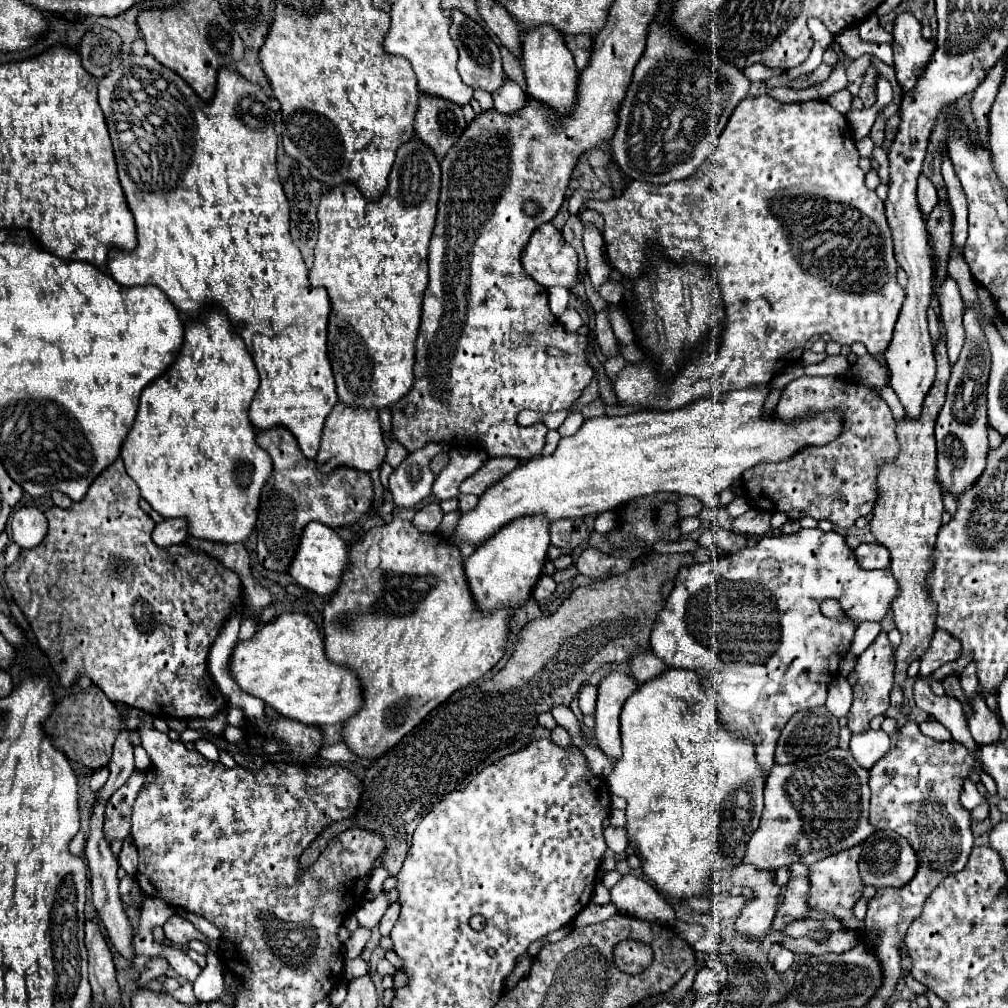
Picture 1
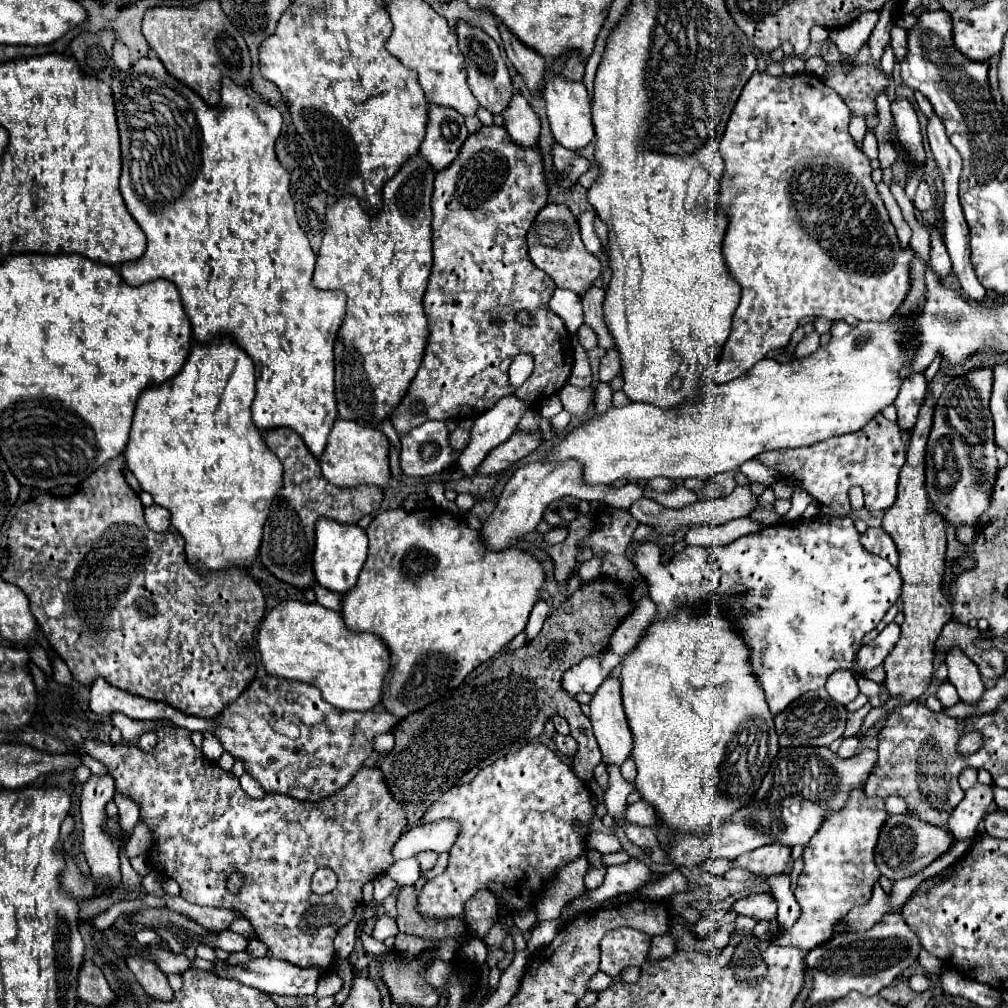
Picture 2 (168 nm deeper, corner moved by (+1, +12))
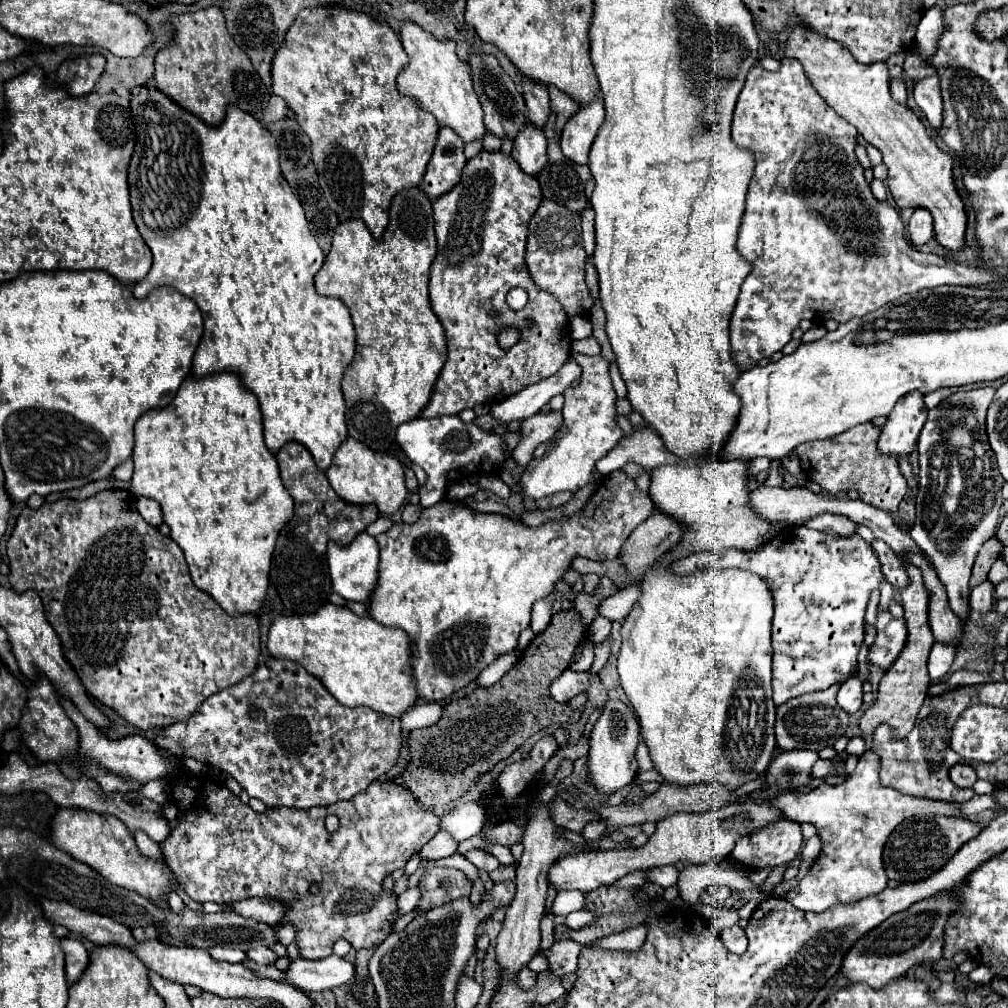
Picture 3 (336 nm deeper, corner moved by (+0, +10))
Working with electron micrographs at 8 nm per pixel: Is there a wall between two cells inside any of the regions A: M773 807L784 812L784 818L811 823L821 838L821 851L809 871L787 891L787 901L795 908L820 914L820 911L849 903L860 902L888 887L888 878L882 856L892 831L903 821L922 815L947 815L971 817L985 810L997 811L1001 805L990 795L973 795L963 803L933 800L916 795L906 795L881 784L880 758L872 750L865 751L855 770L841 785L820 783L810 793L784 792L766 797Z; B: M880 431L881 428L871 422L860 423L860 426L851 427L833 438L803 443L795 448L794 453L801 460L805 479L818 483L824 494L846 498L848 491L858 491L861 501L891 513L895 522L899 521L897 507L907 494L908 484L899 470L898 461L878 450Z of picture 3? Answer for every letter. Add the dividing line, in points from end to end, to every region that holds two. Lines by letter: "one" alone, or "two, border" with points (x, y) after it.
A: one
B: one

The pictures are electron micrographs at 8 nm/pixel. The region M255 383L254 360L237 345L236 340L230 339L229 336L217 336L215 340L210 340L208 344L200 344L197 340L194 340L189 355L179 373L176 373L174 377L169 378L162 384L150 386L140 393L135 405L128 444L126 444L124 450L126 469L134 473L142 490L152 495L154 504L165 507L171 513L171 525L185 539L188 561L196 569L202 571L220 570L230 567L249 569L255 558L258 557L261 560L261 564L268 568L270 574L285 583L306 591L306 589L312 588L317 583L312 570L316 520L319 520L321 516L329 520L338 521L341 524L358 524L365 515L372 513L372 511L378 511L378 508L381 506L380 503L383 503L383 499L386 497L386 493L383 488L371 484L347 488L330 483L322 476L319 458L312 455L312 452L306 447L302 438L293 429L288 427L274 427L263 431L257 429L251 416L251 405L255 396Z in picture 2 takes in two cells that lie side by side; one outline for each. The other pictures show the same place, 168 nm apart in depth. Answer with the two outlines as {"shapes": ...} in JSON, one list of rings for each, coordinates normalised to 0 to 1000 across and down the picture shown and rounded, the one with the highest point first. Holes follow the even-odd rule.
{"shapes":[[[[215,333],[213,337],[208,337],[206,341],[198,341],[195,337],[192,337],[188,352],[178,370],[175,370],[173,374],[168,375],[159,382],[143,386],[134,402],[128,437],[123,446],[125,465],[133,469],[141,486],[151,491],[153,500],[164,503],[170,509],[170,521],[184,535],[187,557],[194,564],[200,566],[228,563],[247,564],[253,554],[256,553],[261,533],[261,523],[266,513],[268,500],[270,500],[270,496],[275,491],[278,482],[280,482],[282,470],[280,459],[272,448],[266,445],[264,439],[262,439],[260,428],[255,426],[250,418],[249,402],[253,393],[253,380],[252,357],[235,342],[234,337],[228,336],[227,333]]],[[[272,424],[261,427],[260,431],[266,445],[280,459],[282,470],[280,482],[267,503],[256,554],[268,569],[304,586],[314,578],[310,565],[313,516],[318,512],[338,520],[355,520],[362,511],[375,507],[383,489],[380,484],[368,480],[344,484],[327,479],[319,472],[316,454],[310,451],[291,426]]]]}

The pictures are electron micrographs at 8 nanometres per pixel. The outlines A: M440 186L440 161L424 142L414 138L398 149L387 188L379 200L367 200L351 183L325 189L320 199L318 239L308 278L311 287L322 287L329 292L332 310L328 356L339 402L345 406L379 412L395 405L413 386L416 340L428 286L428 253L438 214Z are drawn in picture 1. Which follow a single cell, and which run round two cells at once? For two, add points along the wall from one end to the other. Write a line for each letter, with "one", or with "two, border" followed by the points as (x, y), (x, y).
A: one

